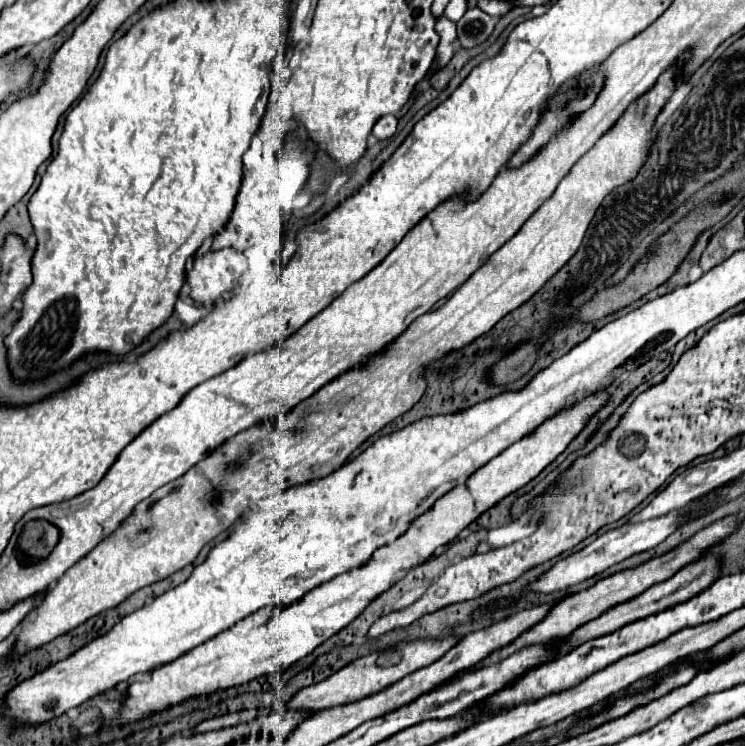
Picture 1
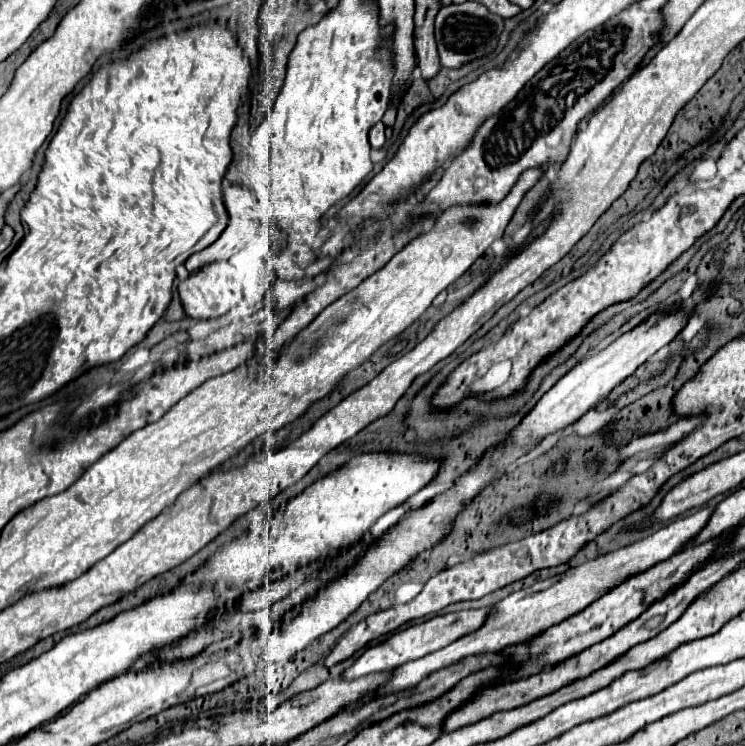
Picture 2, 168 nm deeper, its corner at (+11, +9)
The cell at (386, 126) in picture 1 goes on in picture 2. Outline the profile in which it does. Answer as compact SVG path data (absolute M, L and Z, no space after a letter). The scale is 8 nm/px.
M382 122L374 124L374 128L370 130L370 146L376 150L384 146L384 124Z

